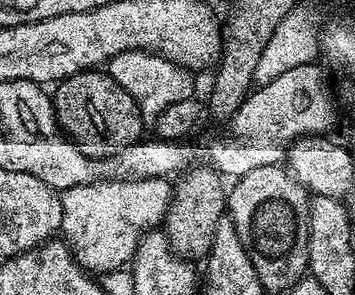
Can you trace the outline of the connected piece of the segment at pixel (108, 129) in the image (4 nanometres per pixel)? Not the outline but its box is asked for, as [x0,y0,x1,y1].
[51,70,143,155]

